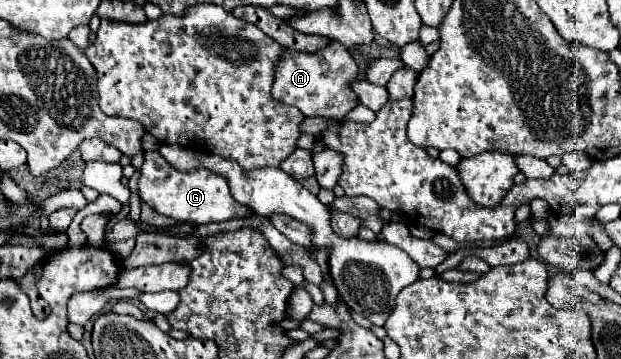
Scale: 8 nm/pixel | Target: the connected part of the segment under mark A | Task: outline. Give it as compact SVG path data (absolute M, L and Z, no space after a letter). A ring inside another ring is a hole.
M331 39L329 47L323 47L315 53L289 51L283 47L281 59L275 63L271 95L279 103L297 107L303 115L343 121L345 115L359 105L359 97L351 89L355 81L359 81L359 67L355 59L339 41Z

